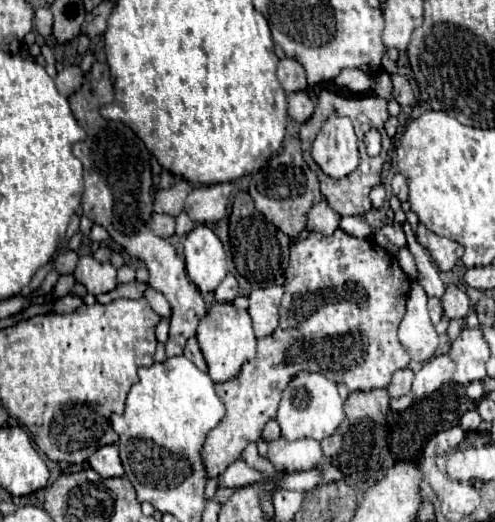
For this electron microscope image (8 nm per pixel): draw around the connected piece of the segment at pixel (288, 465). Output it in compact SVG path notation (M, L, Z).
M283 436L269 442L269 452L267 452L269 462L275 466L279 472L307 472L315 468L323 460L323 450L317 440L303 438L289 442Z

